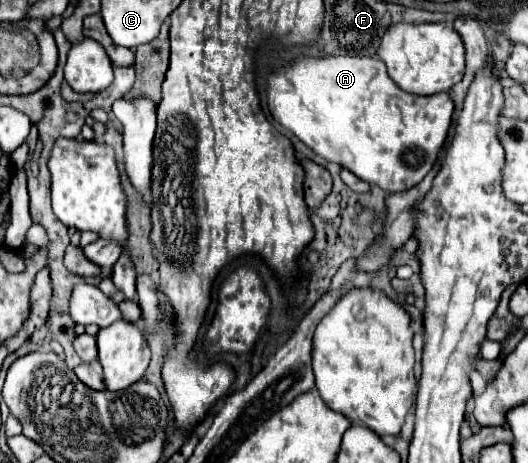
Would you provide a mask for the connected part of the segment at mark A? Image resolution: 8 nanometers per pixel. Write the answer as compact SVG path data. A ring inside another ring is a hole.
M298 56L292 62L284 64L282 68L278 68L276 72L270 72L266 78L266 92L268 92L268 108L270 114L276 122L280 122L286 130L290 130L294 136L298 136L312 152L316 152L318 156L322 156L328 162L336 162L342 168L348 168L350 172L354 172L358 178L366 180L368 184L380 186L386 192L400 192L404 188L412 188L414 184L418 184L434 166L438 152L444 146L444 140L448 136L448 128L452 122L452 112L454 112L454 104L450 100L450 96L446 92L442 94L432 94L432 96L416 96L416 94L408 94L404 90L400 90L392 78L386 72L386 64L380 58L366 58L366 56L324 56L324 58L312 58L312 56ZM406 152L416 152L418 154L418 164L410 166L404 162L404 154Z

